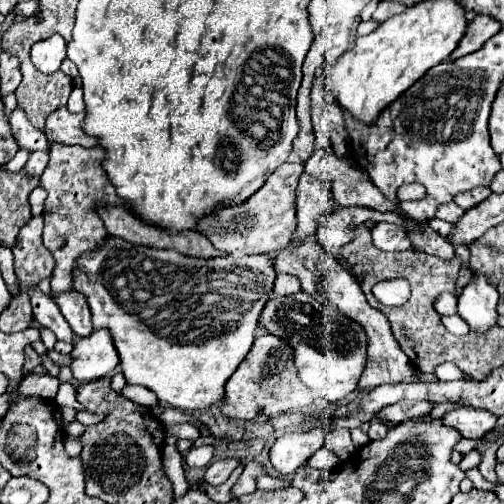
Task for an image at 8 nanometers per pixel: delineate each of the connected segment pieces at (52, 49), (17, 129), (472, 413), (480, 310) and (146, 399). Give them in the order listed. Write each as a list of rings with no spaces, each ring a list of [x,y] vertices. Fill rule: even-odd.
[[[54,34],[32,46],[32,62],[40,72],[52,74],[62,64],[62,36]]]
[[[16,108],[10,114],[10,128],[12,128],[12,136],[20,150],[28,150],[28,152],[36,152],[36,150],[48,152],[50,150],[46,134],[30,126],[30,120],[26,118],[26,114],[22,114],[22,110]]]
[[[472,406],[458,408],[442,416],[442,422],[446,422],[446,426],[462,430],[464,438],[482,438],[496,426],[496,420],[498,416],[490,414],[490,410],[476,410]]]
[[[474,274],[474,282],[468,284],[458,296],[458,314],[470,326],[470,332],[486,334],[498,322],[498,292],[486,282],[486,276]]]
[[[128,384],[120,394],[122,394],[124,398],[130,398],[132,402],[142,402],[142,404],[146,404],[146,406],[150,406],[150,408],[158,406],[158,398],[154,398],[154,392],[146,390],[144,386]]]

